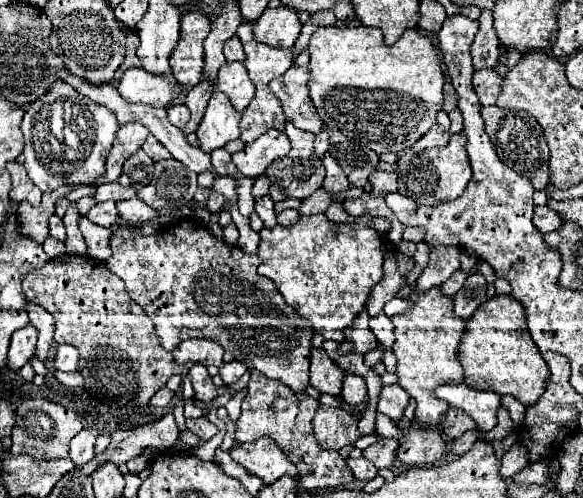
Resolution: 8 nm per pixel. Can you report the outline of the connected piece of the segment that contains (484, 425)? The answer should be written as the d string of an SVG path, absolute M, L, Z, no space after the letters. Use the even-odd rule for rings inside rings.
M465 383L439 385L435 389L439 399L445 399L451 407L459 407L465 413L471 413L479 431L489 431L497 423L497 409L501 407L501 397L489 391L477 391Z

